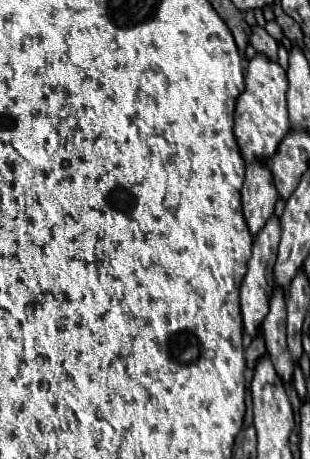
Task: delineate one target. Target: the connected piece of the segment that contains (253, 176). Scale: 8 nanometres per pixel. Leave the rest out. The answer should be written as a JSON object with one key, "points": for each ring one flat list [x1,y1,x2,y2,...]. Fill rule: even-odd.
{"points":[[266,162,248,164,246,180,242,186,242,210,252,236,258,236,264,224,272,218,276,200,278,200,278,192,274,188,272,174]]}

